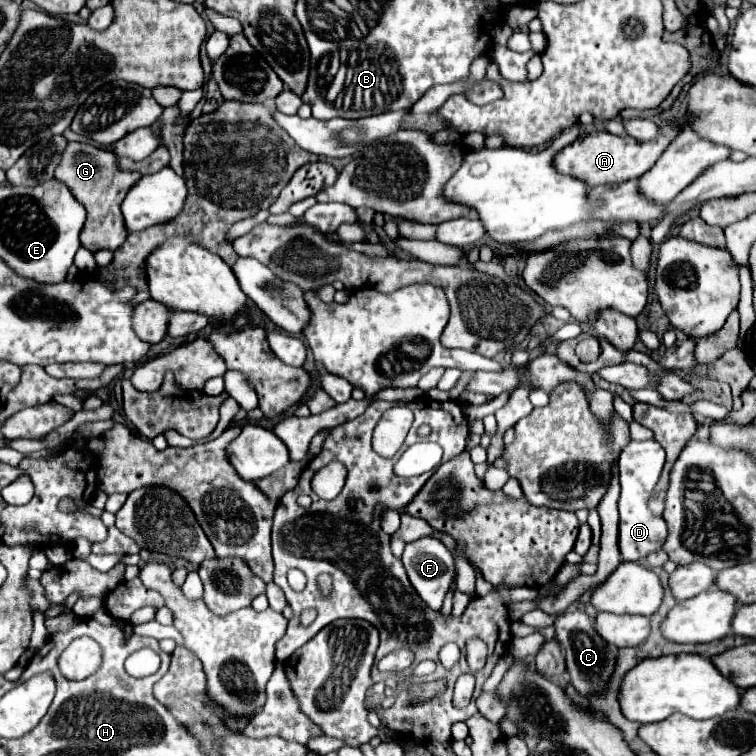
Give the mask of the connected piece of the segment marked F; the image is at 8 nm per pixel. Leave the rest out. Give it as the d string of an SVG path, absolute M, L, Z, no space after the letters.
M423 537L417 541L411 541L405 545L403 551L403 565L407 569L409 581L415 587L415 591L419 593L419 597L433 609L439 611L443 605L445 595L449 593L451 585L453 585L453 577L455 577L455 565L453 565L453 555L445 549L445 545L437 539L431 537Z

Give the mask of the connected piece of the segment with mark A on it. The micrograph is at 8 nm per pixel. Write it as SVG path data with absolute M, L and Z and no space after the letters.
M681 111L679 117L659 125L659 135L651 141L637 141L633 137L619 137L619 135L611 135L607 131L589 133L583 139L579 137L575 143L567 145L559 153L559 159L555 159L555 167L559 167L559 171L563 171L563 173L575 175L579 179L587 179L587 183L591 183L591 187L605 185L605 183L623 183L623 181L629 181L629 179L639 179L645 171L649 171L657 163L661 153L677 139L677 135L685 127L689 127L689 123L693 119L695 117L689 111Z

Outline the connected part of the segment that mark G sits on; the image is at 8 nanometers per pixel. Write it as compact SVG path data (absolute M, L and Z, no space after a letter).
M67 143L55 169L55 179L65 183L73 197L87 209L87 221L81 231L81 245L93 253L99 249L115 251L117 247L121 247L127 239L121 201L125 199L127 191L141 179L141 173L121 171L117 165L117 157L111 151L103 151L85 143Z

